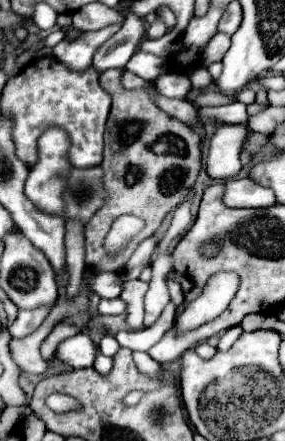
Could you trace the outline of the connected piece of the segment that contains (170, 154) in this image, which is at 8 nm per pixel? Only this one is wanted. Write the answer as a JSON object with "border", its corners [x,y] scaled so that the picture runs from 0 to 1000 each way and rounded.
{"border":[[[389,154],[354,168],[354,195],[389,213],[396,240],[382,254],[368,290],[368,431],[389,435],[375,463],[340,481],[298,512],[298,562],[305,603],[354,617],[411,617],[453,585],[382,580],[361,549],[389,508],[432,490],[460,485],[509,503],[488,540],[523,540],[579,485],[628,467],[656,435],[677,426],[691,395],[705,385],[705,322],[663,286],[635,272],[579,259],[551,236],[537,236],[537,200],[446,204],[425,186],[432,159]]]}

